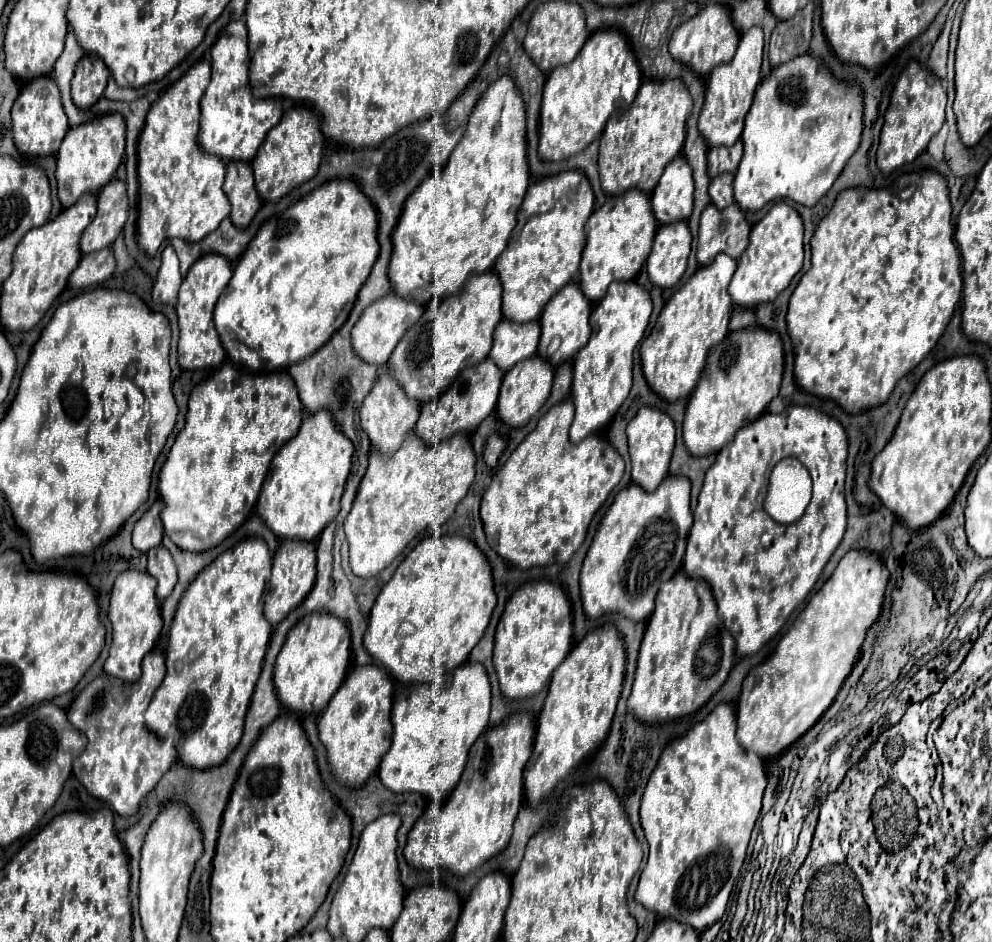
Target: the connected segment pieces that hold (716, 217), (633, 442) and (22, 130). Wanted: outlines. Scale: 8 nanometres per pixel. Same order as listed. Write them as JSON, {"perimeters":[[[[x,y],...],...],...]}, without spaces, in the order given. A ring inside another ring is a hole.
{"perimeters":[[[[710,203],[700,217],[696,259],[702,265],[712,263],[718,253],[728,253],[730,257],[738,259],[740,253],[748,247],[750,229],[752,227],[738,205],[730,205],[724,211],[718,211],[716,205]],[[722,219],[728,219],[728,227],[724,231],[720,229]]],[[[640,407],[626,429],[630,459],[632,459],[632,481],[646,491],[654,491],[660,481],[668,475],[670,457],[674,451],[674,421],[654,407]]],[[[38,77],[24,85],[12,107],[12,137],[24,155],[54,155],[70,125],[60,101],[60,89],[52,77]]]]}

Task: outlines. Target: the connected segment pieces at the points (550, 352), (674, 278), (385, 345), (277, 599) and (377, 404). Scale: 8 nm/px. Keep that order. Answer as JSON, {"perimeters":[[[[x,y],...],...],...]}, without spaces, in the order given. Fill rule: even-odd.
{"perimeters":[[[[574,279],[568,285],[564,285],[564,289],[560,289],[546,305],[542,317],[540,317],[540,325],[542,325],[542,337],[540,337],[540,345],[538,345],[538,355],[544,357],[544,361],[548,361],[550,365],[560,365],[566,359],[572,359],[586,343],[590,337],[590,325],[588,325],[588,317],[590,317],[590,309],[592,303],[584,297],[580,283]]],[[[686,221],[660,225],[652,253],[646,263],[650,281],[662,289],[676,285],[686,271],[690,245],[692,245],[692,235]]],[[[390,293],[378,301],[374,301],[372,305],[368,305],[364,309],[362,317],[358,319],[358,323],[352,329],[352,347],[354,347],[356,355],[360,355],[366,363],[384,367],[388,363],[388,357],[392,355],[392,349],[396,349],[400,337],[404,337],[404,333],[422,317],[422,313],[424,313],[422,305],[406,301],[396,293]]],[[[282,541],[272,561],[270,589],[264,601],[264,615],[272,625],[278,625],[294,607],[302,603],[316,579],[316,545],[310,541]]],[[[388,367],[380,369],[380,375],[372,387],[372,391],[368,393],[368,397],[362,403],[360,409],[360,419],[362,419],[362,429],[366,431],[366,435],[372,441],[372,449],[378,449],[382,453],[394,453],[402,441],[404,435],[410,433],[420,417],[420,403],[418,401],[408,401],[408,397],[404,397],[404,389],[400,389],[400,385],[396,385],[396,381],[392,381],[392,377],[388,377]]]]}

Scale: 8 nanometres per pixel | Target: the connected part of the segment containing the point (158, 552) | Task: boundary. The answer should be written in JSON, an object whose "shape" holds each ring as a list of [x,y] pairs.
{"shape":[[[158,545],[148,551],[148,573],[158,581],[156,597],[160,601],[164,601],[172,593],[172,589],[178,581],[176,563],[172,561],[172,555],[168,553],[166,547]]]}

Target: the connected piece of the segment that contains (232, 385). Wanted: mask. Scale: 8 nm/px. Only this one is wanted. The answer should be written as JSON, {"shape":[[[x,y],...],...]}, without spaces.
{"shape":[[[222,365],[208,381],[194,387],[188,401],[186,425],[168,453],[158,485],[160,497],[166,503],[162,523],[172,543],[188,551],[206,551],[222,543],[234,529],[238,529],[254,511],[256,497],[274,453],[298,433],[302,415],[304,409],[298,399],[298,389],[286,371],[256,375],[238,371],[232,365]]]}

